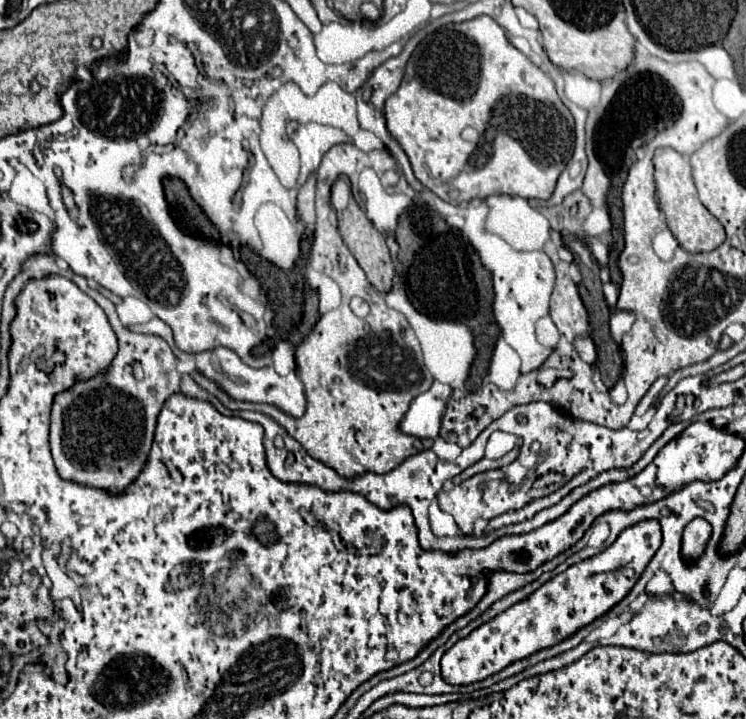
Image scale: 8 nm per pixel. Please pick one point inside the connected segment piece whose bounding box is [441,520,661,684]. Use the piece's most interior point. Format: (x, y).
(572, 600)

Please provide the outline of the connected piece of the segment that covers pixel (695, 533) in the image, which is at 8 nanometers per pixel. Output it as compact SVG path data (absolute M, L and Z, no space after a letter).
M705 518L693 519L684 529L682 538L681 554L685 560L693 560L701 554L707 540L711 536L711 526Z

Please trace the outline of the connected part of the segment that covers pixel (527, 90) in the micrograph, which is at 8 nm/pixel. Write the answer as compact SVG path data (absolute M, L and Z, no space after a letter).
M489 16L447 24L429 34L411 54L397 92L385 102L387 130L405 150L415 178L449 204L493 194L549 200L575 148L575 120L561 102L555 82L505 36Z

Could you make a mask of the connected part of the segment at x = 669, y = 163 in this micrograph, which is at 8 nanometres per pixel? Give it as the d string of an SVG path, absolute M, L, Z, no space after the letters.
M657 150L655 152L655 182L657 182L657 196L659 196L659 208L665 212L667 226L679 240L681 248L685 248L691 254L701 252L713 252L725 242L725 228L719 224L719 220L701 204L697 196L697 188L691 176L691 166L685 156L677 154L675 150Z

